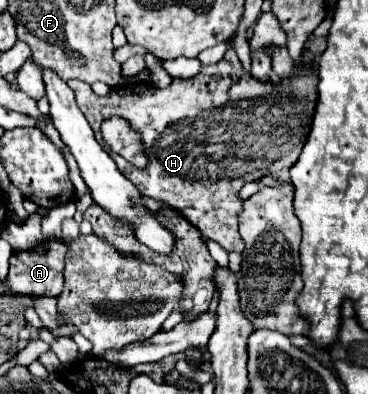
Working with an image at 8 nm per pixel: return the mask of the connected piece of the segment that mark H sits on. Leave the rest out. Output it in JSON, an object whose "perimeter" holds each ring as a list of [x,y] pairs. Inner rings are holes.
{"perimeter":[[[327,36],[311,38],[301,54],[301,70],[297,68],[291,76],[281,78],[279,82],[267,82],[267,80],[253,78],[251,72],[243,70],[235,50],[229,48],[221,62],[217,62],[213,66],[201,66],[201,70],[193,78],[187,78],[187,80],[175,78],[171,82],[171,86],[167,86],[167,88],[157,88],[157,86],[143,82],[137,86],[113,88],[107,96],[99,98],[99,96],[95,96],[91,86],[81,80],[69,80],[67,84],[75,92],[77,106],[81,106],[81,112],[87,116],[87,122],[91,124],[97,140],[101,138],[101,132],[99,132],[101,122],[113,114],[129,120],[131,126],[143,134],[145,154],[149,158],[149,166],[145,170],[131,166],[129,162],[125,162],[125,158],[121,158],[107,144],[103,144],[103,148],[111,154],[111,158],[115,160],[115,164],[119,166],[123,176],[129,178],[141,190],[141,194],[151,196],[151,198],[165,202],[165,204],[173,206],[175,210],[179,210],[189,222],[193,222],[193,226],[197,226],[201,230],[201,234],[205,238],[219,242],[227,252],[243,252],[245,244],[237,230],[237,214],[241,212],[239,190],[243,188],[245,182],[259,180],[261,176],[267,176],[267,174],[271,174],[271,176],[279,174],[281,170],[289,170],[293,166],[293,162],[297,162],[299,152],[311,130],[317,96],[319,96],[319,92],[317,92],[319,78],[311,70],[311,62],[325,48],[327,48]],[[219,90],[233,90],[233,92],[229,98],[217,100]]]}

